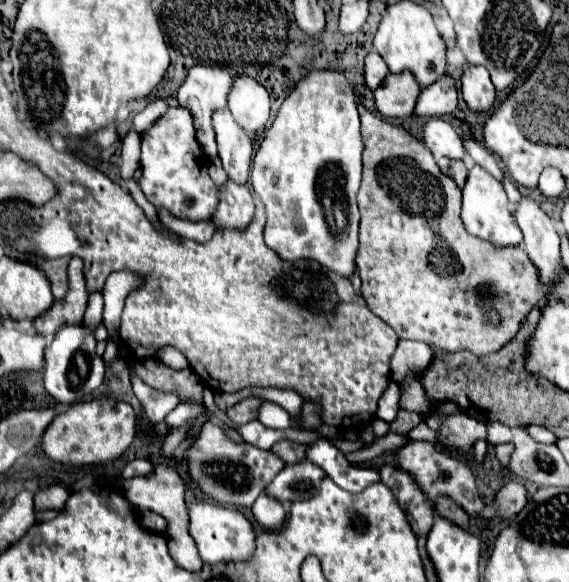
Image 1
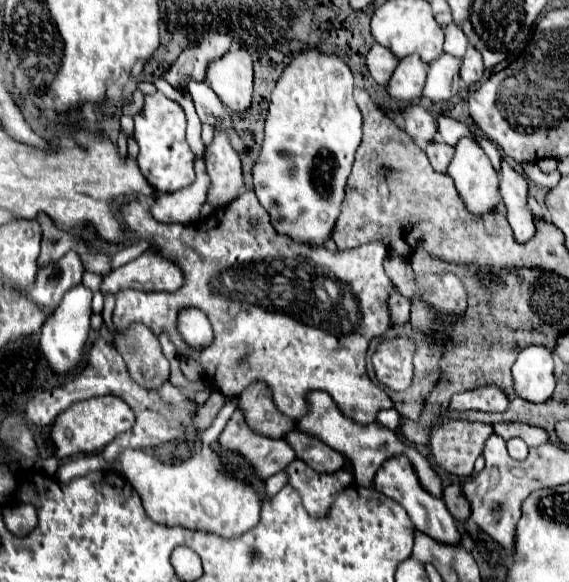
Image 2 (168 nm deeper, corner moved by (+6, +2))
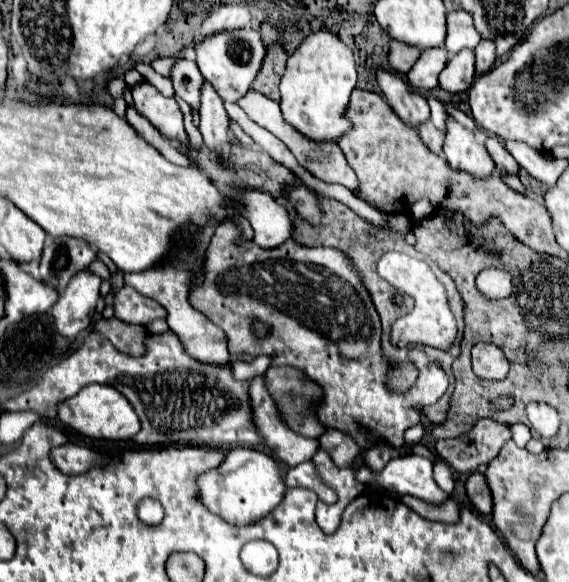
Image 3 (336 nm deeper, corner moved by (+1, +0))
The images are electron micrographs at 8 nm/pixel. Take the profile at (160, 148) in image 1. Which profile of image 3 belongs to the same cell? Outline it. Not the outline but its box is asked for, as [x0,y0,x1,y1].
[132,82,188,146]

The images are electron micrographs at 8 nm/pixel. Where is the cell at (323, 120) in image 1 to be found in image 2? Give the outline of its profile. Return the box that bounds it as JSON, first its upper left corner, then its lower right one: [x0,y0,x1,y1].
[253,48,361,246]

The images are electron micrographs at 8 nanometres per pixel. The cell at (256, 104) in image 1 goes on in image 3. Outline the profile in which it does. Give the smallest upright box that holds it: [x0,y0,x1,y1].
[196,28,266,102]

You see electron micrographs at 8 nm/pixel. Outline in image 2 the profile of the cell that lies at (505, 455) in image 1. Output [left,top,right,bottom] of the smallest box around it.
[506,438,529,460]

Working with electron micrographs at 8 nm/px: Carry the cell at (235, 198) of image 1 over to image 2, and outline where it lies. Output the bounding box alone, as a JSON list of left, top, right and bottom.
[205,128,243,206]

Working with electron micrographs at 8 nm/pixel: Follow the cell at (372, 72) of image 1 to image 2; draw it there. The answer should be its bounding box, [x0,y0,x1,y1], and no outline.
[367,44,399,84]

